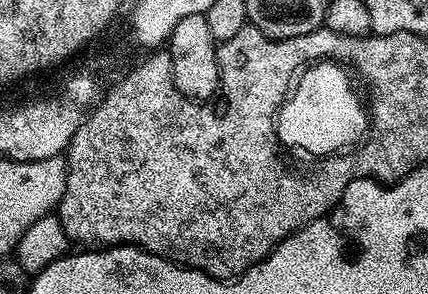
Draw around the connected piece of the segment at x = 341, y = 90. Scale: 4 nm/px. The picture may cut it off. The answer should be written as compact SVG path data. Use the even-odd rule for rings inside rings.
M321 60L310 65L296 79L291 93L281 103L277 115L277 141L282 147L290 146L291 149L302 150L305 154L329 154L328 156L343 151L343 143L349 142L349 138L354 138L357 135L357 130L361 130L361 109L359 104L363 101L363 98L360 93L357 95L353 91L353 82L349 79L349 74L350 71L346 67L336 62Z

